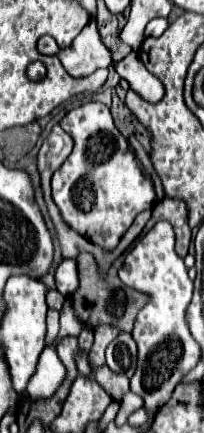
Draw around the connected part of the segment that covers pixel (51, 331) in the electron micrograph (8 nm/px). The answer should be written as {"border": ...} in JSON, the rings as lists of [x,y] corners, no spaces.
{"border":[[[48,309],[46,324],[46,341],[48,341],[48,343],[52,343],[52,341],[56,339],[56,335],[58,335],[58,311],[56,311],[56,309]]]}

